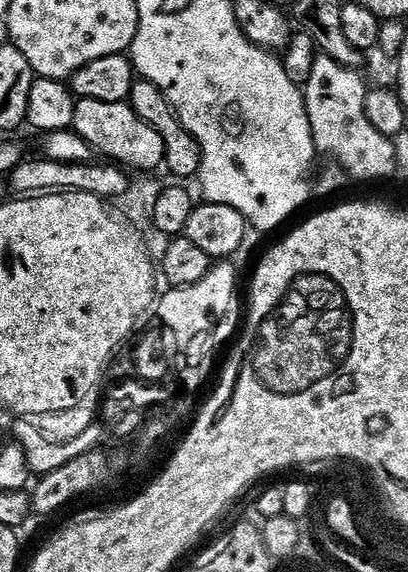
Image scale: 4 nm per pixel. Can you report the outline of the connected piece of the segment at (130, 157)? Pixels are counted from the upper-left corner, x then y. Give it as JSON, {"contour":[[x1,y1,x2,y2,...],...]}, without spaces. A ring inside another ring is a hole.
{"contour":[[78,99,73,129,88,142,96,155,104,154,107,157,104,159,128,171,155,170,164,165,165,140,161,140,157,128,149,128,149,124,145,124,145,120,141,120,127,102,105,104,101,100]]}

